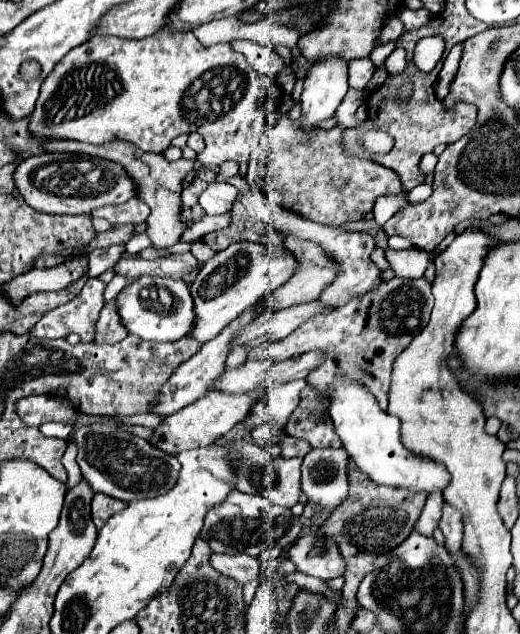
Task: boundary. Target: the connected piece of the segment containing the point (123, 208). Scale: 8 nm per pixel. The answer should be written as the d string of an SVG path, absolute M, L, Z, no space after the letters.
M131 198L117 206L103 206L93 212L93 216L105 218L111 226L125 226L125 224L143 224L147 220L147 204L139 198Z

